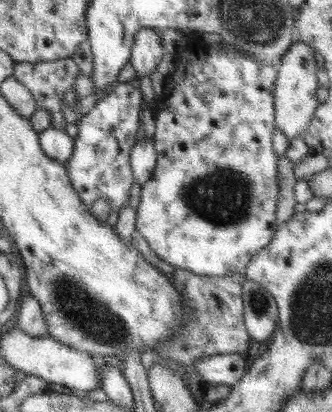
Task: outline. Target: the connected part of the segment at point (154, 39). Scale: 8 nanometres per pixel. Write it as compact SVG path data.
M142 28L135 33L130 48L129 63L135 68L135 81L156 72L165 50L161 47L161 37L152 28Z

